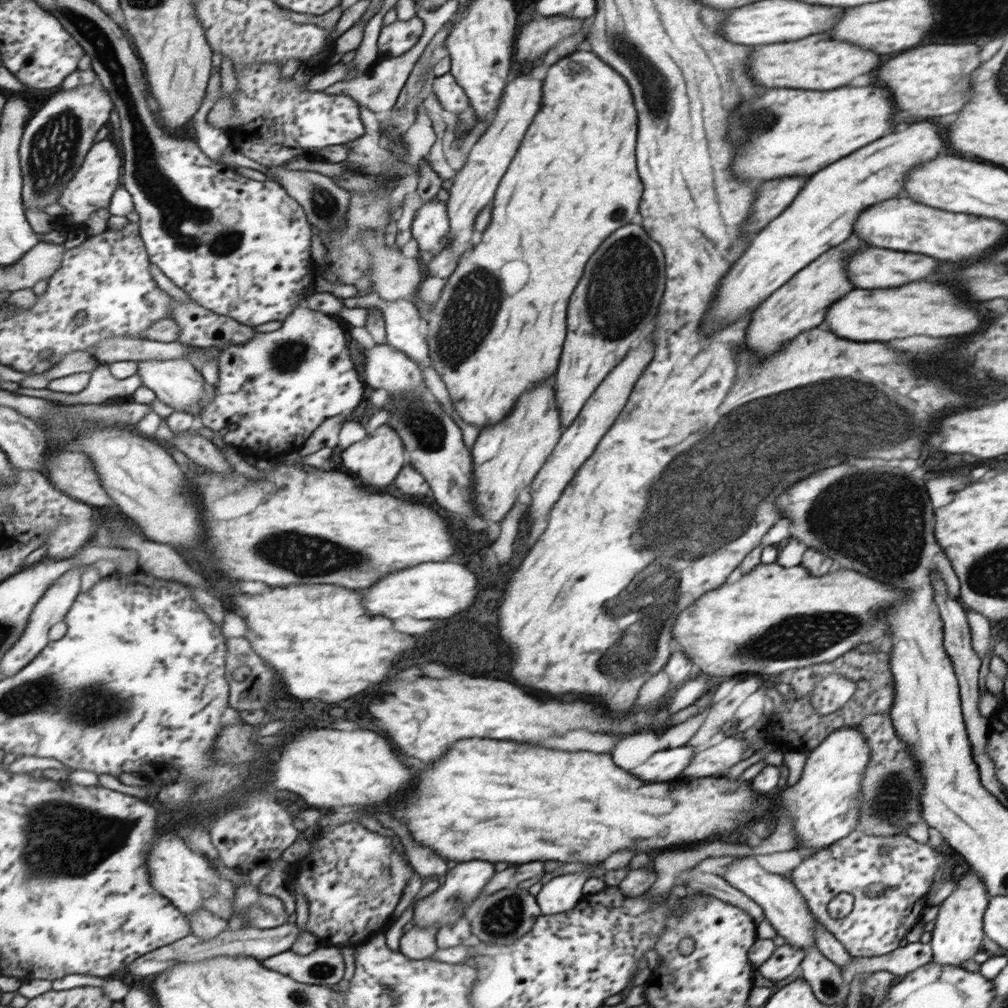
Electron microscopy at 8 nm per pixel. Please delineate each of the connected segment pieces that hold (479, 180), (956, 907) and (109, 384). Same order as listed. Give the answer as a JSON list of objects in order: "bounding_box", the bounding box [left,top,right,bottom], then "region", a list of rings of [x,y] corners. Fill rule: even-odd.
[{"bounding_box":[426,75,543,278],"region":[[[529,75],[517,76],[514,82],[509,82],[509,85],[505,86],[504,97],[492,113],[489,126],[473,144],[463,166],[452,178],[451,187],[447,190],[449,197],[444,204],[448,207],[451,227],[451,232],[448,233],[448,244],[439,254],[426,259],[427,276],[447,278],[456,269],[462,255],[474,247],[471,245],[471,236],[473,236],[476,214],[495,196],[499,182],[503,180],[511,160],[519,151],[528,126],[532,124],[540,110],[543,83]]]},{"bounding_box":[928,875,989,967],"region":[[[974,875],[974,881],[957,882],[953,892],[942,900],[939,904],[935,923],[930,931],[930,940],[928,941],[932,957],[930,962],[933,964],[943,964],[943,966],[959,967],[961,962],[971,960],[975,952],[981,948],[981,916],[984,916],[983,910],[988,906],[989,896],[987,887],[984,886],[983,879]]]},{"bounding_box":[55,364,143,404],"region":[[[103,364],[92,371],[89,386],[85,390],[79,394],[57,392],[55,402],[59,402],[59,404],[101,404],[115,396],[132,395],[143,385],[142,377],[139,377],[139,374],[121,380],[113,376],[109,364]]]}]

